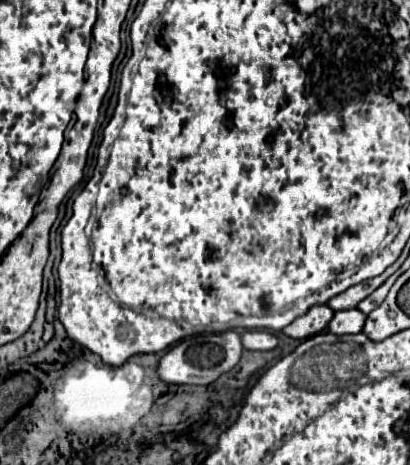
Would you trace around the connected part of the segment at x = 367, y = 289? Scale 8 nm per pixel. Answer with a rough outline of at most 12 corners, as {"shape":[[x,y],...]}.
{"shape":[[389,275],[367,279],[329,299],[333,311],[353,309],[371,295]]}

